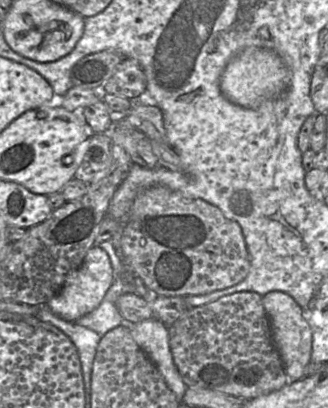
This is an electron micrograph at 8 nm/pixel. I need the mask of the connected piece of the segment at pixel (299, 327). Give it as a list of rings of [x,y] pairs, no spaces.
[[[272,291],[262,296],[262,304],[267,314],[272,340],[281,357],[289,382],[299,381],[312,373],[312,331],[302,315],[296,301],[282,291]]]

